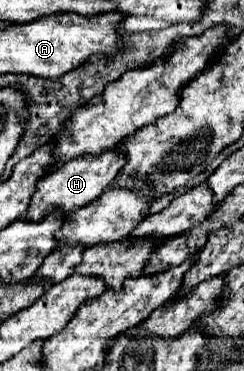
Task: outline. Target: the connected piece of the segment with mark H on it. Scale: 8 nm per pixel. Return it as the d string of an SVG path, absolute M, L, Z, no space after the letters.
M105 151L99 157L87 155L81 159L73 159L73 161L65 163L63 167L57 167L55 171L49 171L49 175L45 175L45 179L41 179L41 183L37 183L37 191L33 193L29 211L21 219L33 219L37 223L37 219L41 219L41 215L45 215L45 211L49 211L49 207L61 207L61 211L65 211L69 215L75 209L89 205L115 181L115 177L123 165L125 165L123 155L119 155L117 151Z

